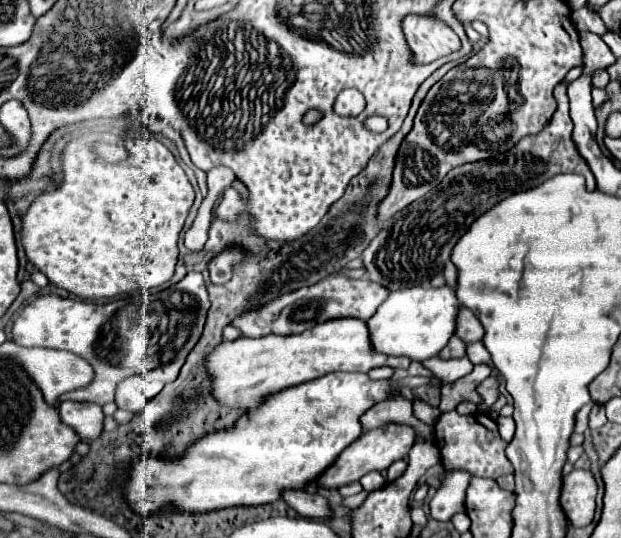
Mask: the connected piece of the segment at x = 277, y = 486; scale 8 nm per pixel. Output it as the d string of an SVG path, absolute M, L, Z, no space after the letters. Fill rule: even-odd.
M333 372L319 380L299 384L299 388L287 388L287 392L271 396L271 400L263 404L265 408L257 408L251 416L241 416L235 428L203 436L203 440L195 444L195 450L191 448L191 452L179 456L179 460L159 460L145 452L133 466L131 480L125 484L127 502L133 504L133 508L143 516L151 516L157 508L169 502L185 512L275 502L279 500L281 488L303 488L307 482L313 482L319 472L337 459L343 448L365 432L361 416L391 396L395 396L391 380L371 380L367 374L359 372Z

